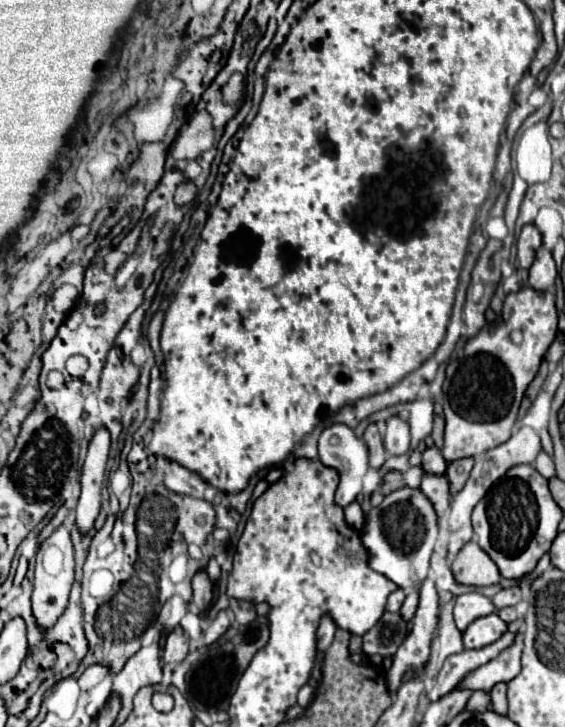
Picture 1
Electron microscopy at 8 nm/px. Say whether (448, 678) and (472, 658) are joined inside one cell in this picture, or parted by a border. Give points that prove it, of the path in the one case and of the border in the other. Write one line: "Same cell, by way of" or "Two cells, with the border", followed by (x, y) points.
Same cell, by way of (462, 667)

